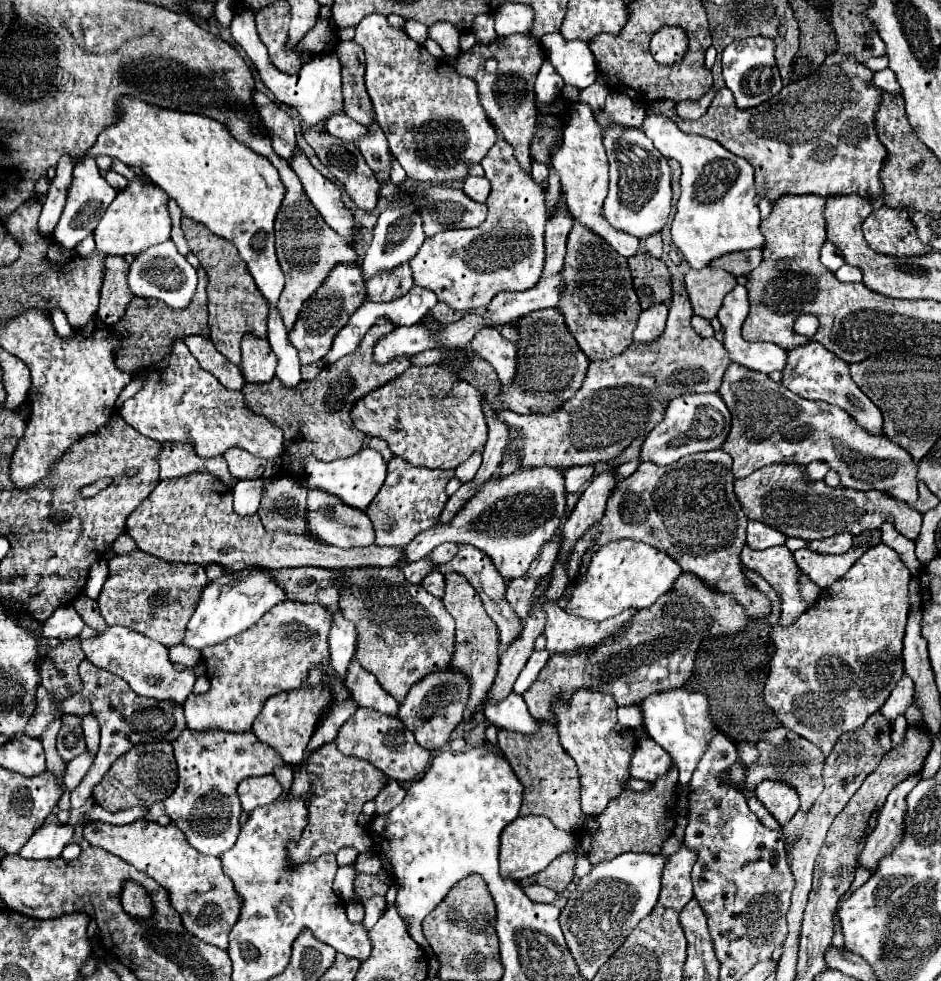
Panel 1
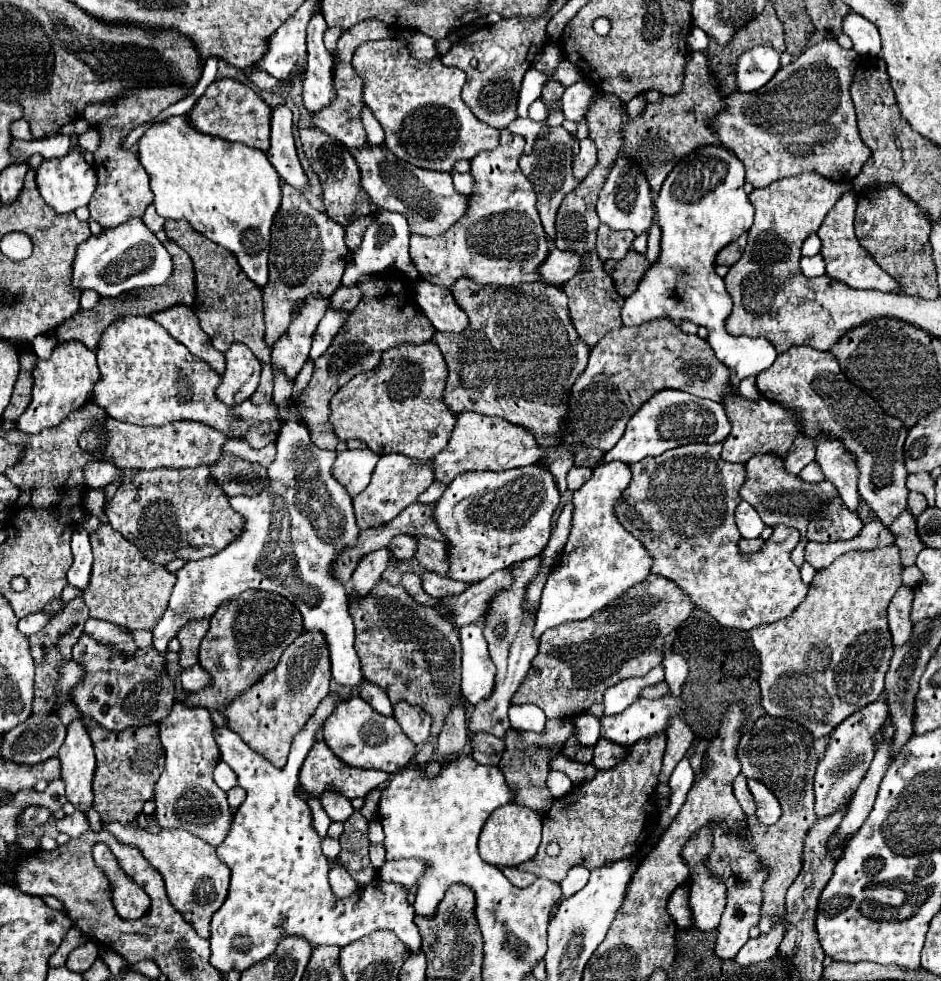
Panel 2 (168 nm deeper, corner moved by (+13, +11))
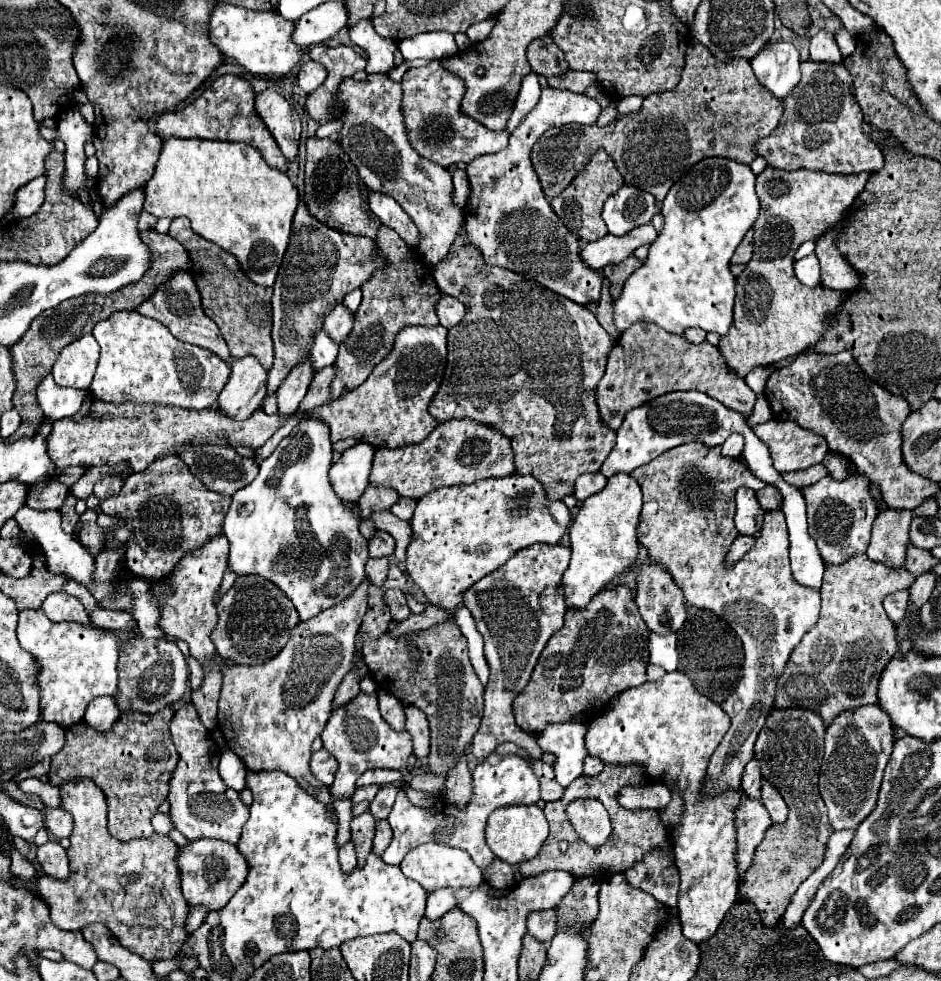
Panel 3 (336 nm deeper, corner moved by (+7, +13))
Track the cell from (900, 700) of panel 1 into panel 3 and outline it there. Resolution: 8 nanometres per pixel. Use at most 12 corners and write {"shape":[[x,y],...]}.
{"shape":[[877,705],[825,733],[819,793],[835,831],[877,803],[893,727]]}

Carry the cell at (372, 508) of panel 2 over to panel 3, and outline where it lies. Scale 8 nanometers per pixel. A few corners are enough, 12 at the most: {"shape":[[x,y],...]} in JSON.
{"shape":[[375,489],[361,495],[357,505],[367,519],[375,511],[389,511],[399,495]]}

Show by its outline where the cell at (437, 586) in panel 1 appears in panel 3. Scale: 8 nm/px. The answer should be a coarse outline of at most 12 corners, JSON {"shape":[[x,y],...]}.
{"shape":[[519,549],[467,589],[463,605],[491,669],[471,745],[485,759],[537,737],[511,703],[563,627],[571,549]]}

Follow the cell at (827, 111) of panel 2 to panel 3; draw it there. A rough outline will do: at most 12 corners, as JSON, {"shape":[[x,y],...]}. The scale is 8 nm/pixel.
{"shape":[[803,63],[771,167],[879,171],[845,65]]}

